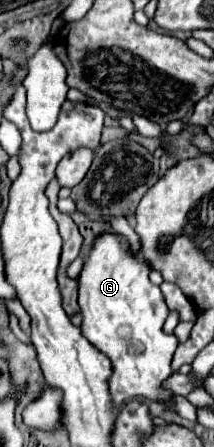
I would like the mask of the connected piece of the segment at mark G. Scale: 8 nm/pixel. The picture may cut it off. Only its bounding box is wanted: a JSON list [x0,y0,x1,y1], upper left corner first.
[77,233,179,407]

